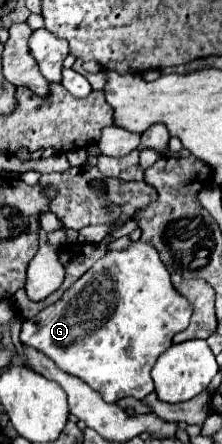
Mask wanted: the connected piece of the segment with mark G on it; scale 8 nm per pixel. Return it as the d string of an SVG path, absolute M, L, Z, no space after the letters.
M138 239L124 251L108 251L54 305L42 309L32 319L26 319L22 323L20 343L44 353L66 373L86 381L106 403L116 403L124 397L144 399L154 391L150 369L172 345L172 337L188 327L190 317L192 305L174 289L170 271L162 263L160 253L154 245Z

